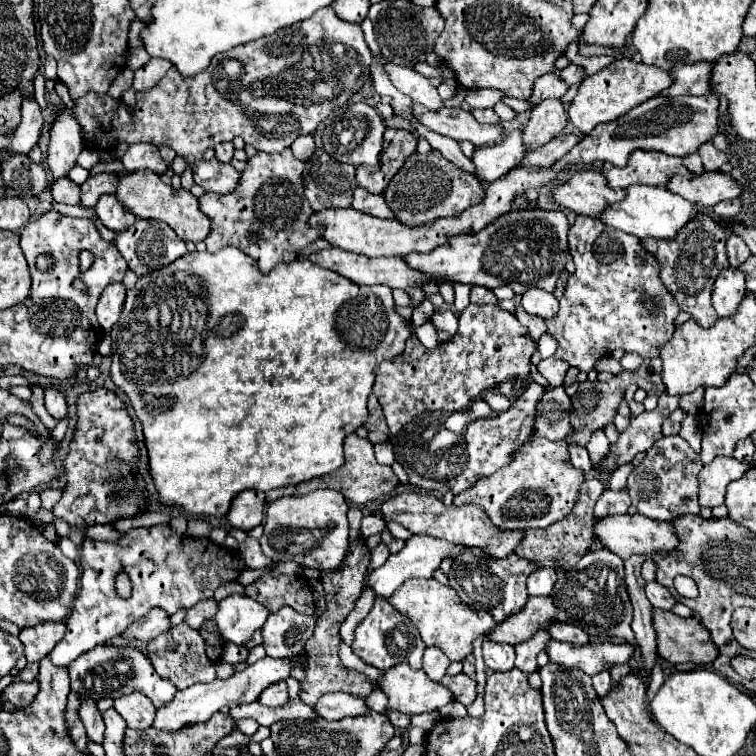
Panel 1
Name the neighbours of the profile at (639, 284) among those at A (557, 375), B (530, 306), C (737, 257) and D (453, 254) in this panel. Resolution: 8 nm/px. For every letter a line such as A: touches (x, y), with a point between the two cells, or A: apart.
A: touches (563, 359)
B: touches (556, 313)
C: apart
D: touches (568, 243)

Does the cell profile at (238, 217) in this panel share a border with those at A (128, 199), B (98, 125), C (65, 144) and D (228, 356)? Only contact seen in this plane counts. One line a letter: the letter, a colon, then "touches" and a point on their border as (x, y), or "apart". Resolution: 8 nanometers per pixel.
A: touches (206, 218)
B: touches (273, 152)
C: apart
D: touches (251, 257)

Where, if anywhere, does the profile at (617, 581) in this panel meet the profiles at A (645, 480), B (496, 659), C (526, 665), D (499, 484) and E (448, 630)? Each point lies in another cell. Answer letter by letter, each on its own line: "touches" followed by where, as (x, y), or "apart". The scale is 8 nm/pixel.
A: apart
B: touches (493, 641)
C: touches (530, 637)
D: apart
E: touches (480, 636)

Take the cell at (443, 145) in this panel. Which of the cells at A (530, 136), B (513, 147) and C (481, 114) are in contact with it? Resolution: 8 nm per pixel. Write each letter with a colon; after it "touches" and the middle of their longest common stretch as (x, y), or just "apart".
A: apart
B: touches (473, 165)
C: apart

